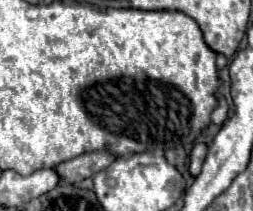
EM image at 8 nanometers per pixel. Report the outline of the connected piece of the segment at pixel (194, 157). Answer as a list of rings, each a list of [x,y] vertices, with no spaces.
[[[196,143],[194,149],[192,149],[189,155],[189,172],[192,176],[196,177],[201,171],[203,161],[205,159],[206,153],[208,151],[208,146],[204,143]]]

